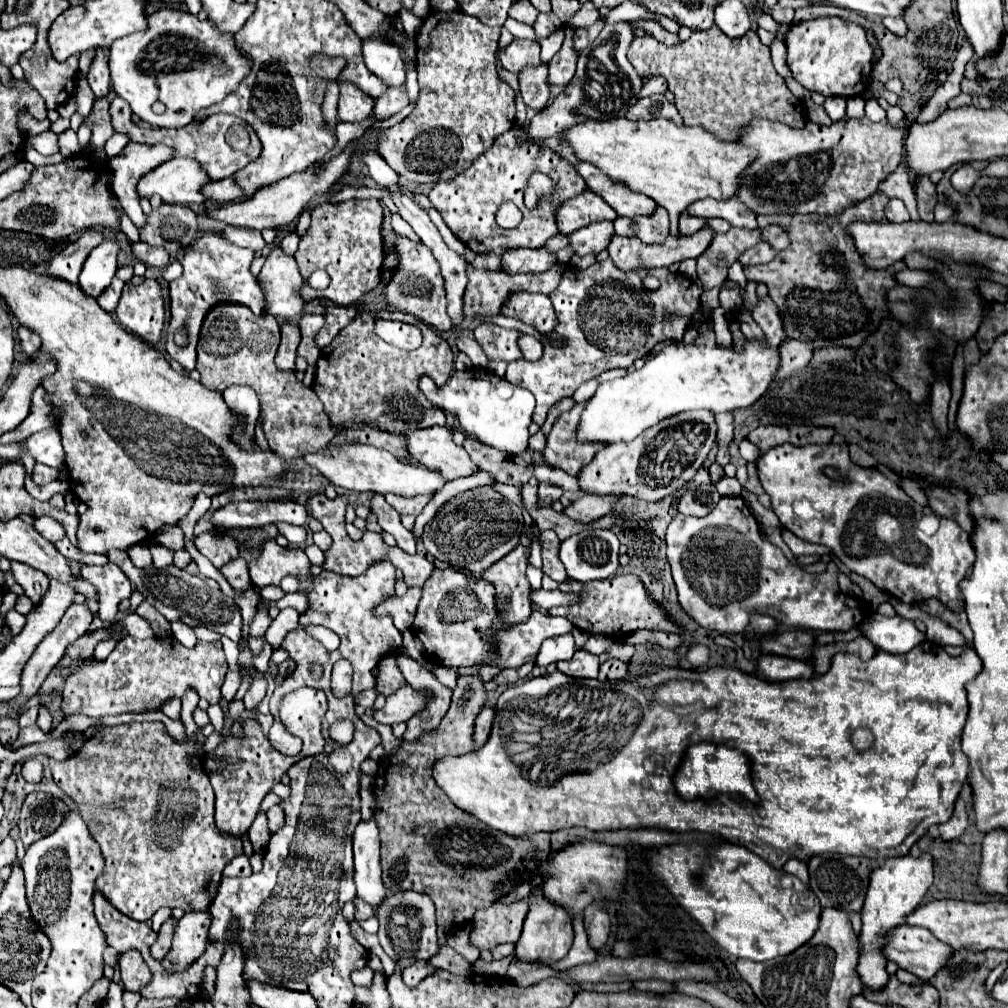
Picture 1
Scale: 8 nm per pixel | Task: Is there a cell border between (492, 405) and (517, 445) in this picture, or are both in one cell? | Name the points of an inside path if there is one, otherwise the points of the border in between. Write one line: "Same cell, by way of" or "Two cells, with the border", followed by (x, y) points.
Same cell, by way of (508, 429)

